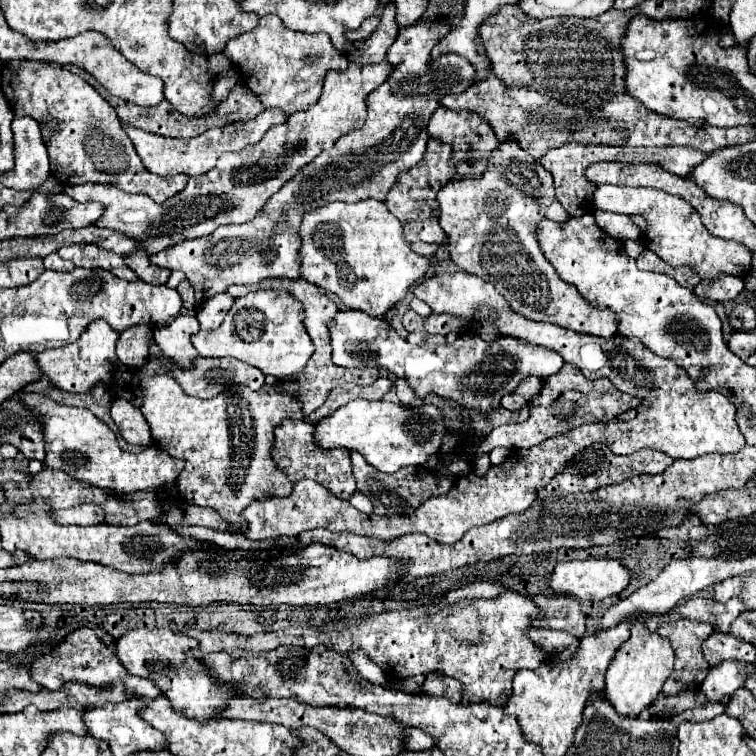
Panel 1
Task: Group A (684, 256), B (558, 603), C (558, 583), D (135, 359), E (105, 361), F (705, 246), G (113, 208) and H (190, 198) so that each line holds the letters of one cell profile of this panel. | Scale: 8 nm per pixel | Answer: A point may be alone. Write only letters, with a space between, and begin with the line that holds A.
A F
B
C
D
E
G H

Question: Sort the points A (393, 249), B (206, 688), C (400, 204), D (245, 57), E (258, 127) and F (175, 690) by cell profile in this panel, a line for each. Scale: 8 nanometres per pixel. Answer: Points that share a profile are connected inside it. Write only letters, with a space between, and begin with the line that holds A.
A
B F
C
D
E

